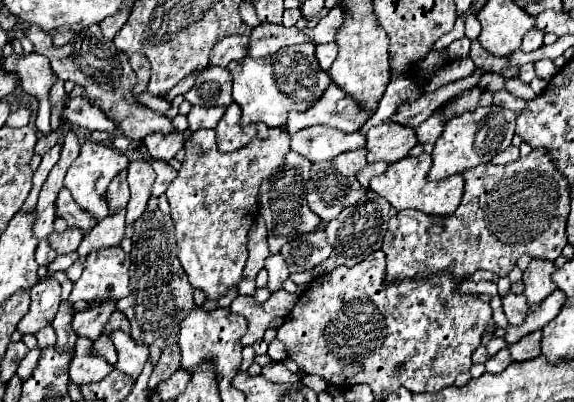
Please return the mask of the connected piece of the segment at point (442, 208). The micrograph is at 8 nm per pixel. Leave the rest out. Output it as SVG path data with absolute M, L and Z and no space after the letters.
M421 154L419 158L415 156L405 156L403 160L397 160L389 164L385 174L379 174L371 180L369 190L375 194L383 196L395 210L405 210L405 208L415 208L425 214L435 214L435 216L449 216L453 210L457 210L461 196L463 196L463 176L453 174L453 178L437 180L431 182L427 178L427 172L432 165L432 158L429 154Z

